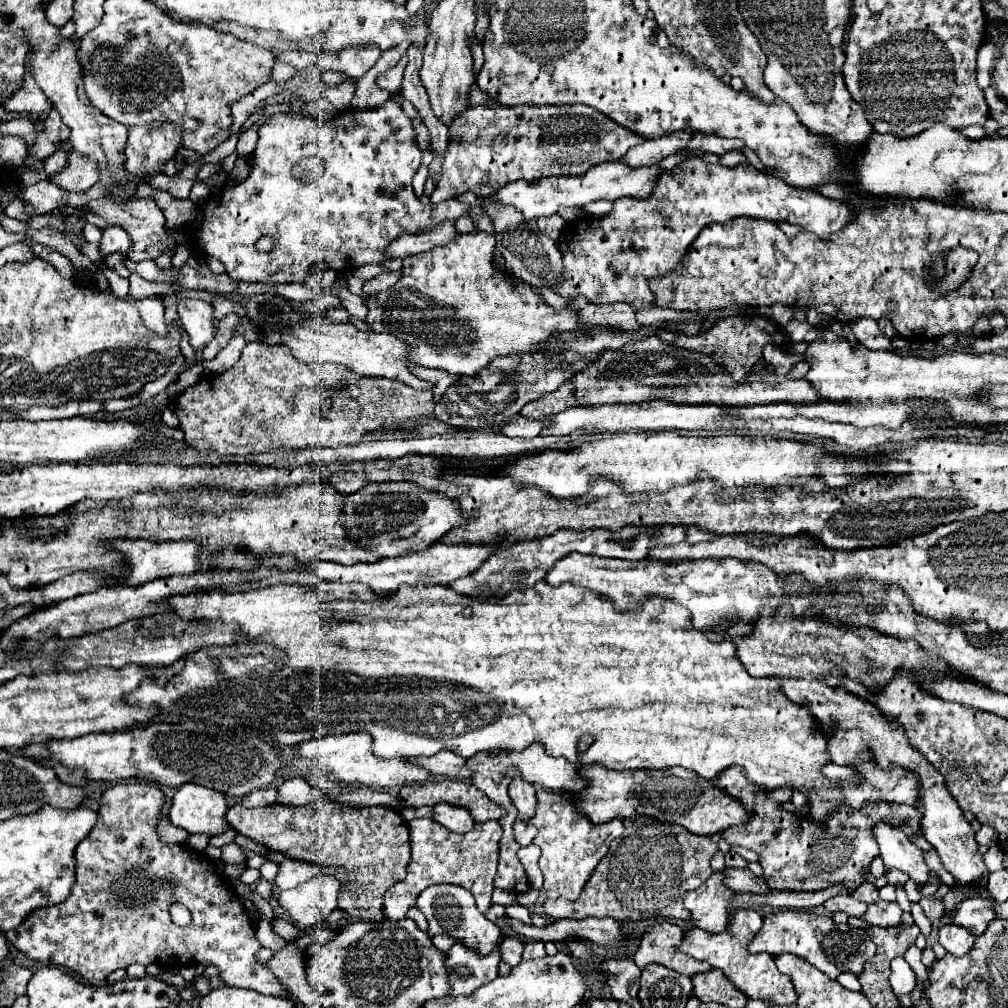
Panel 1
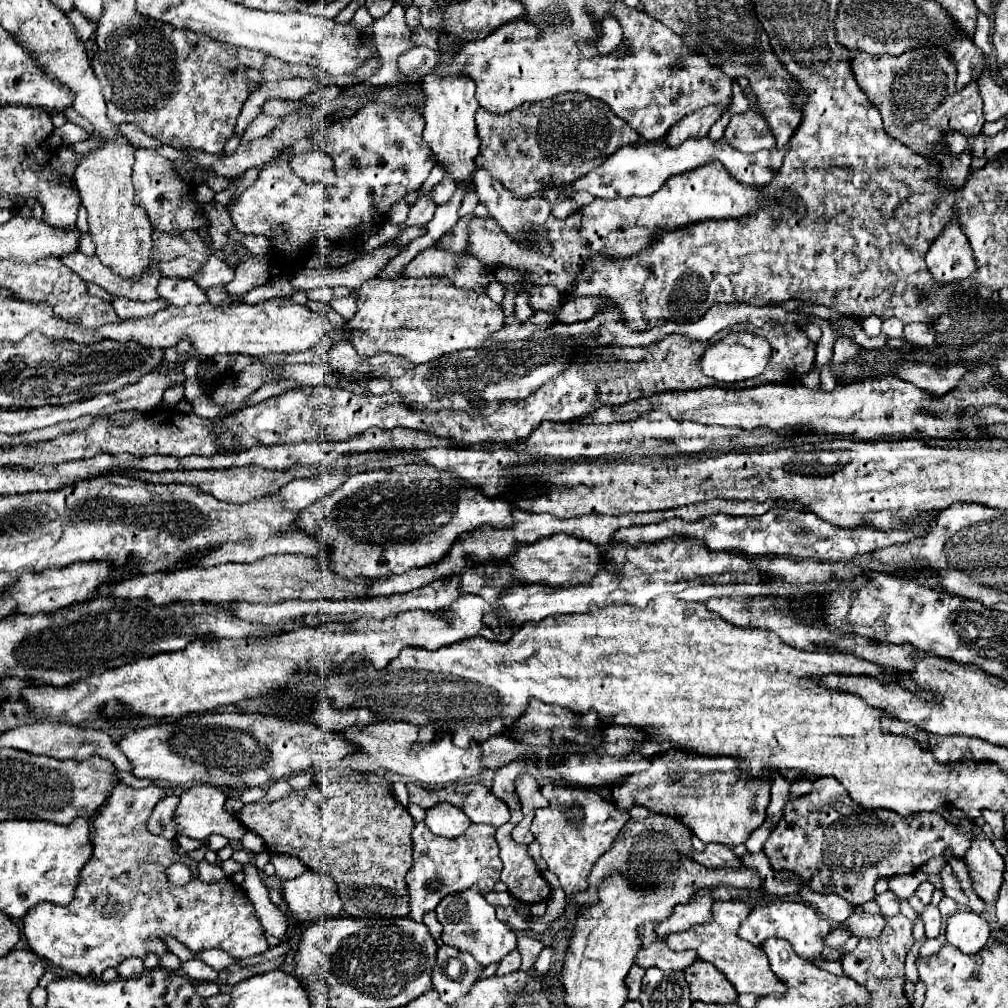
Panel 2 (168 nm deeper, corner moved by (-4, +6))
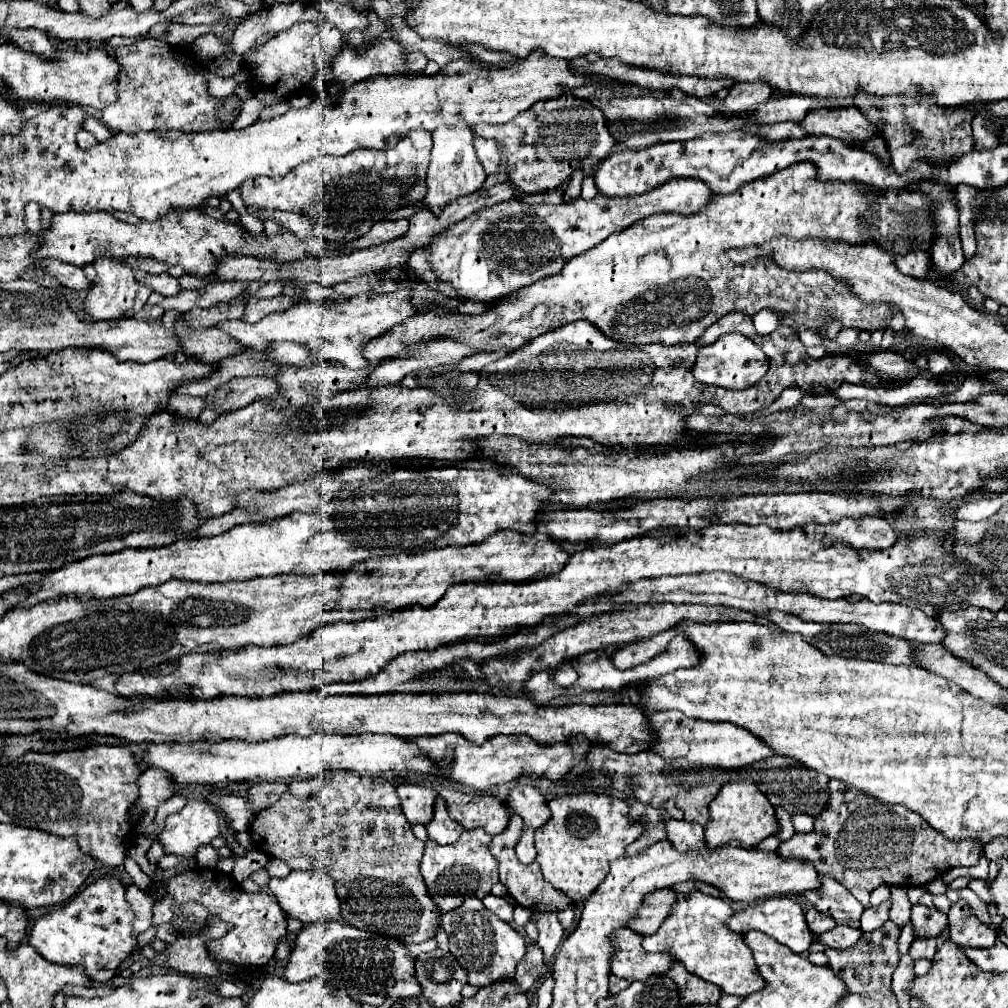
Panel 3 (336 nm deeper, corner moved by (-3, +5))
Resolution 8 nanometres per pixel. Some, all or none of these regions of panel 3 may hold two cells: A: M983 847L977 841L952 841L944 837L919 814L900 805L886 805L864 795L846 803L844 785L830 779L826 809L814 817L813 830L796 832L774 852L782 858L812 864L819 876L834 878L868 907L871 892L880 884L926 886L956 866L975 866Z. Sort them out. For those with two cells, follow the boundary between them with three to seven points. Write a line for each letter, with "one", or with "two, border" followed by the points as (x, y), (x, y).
A: one

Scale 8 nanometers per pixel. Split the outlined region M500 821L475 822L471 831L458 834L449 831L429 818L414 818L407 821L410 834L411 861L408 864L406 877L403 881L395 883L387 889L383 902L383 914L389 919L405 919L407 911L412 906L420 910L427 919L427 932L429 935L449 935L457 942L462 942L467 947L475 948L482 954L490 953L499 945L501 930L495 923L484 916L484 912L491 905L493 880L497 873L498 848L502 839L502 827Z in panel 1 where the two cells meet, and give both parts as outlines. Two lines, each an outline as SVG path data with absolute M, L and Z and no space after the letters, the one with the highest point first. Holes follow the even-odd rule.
M429 818L407 821L410 834L411 861L406 877L387 889L383 902L383 914L389 919L405 919L407 911L417 903L421 891L436 884L454 884L472 893L482 914L491 905L493 880L497 873L498 848L502 839L500 821L475 822L471 831L458 834L449 831Z
M436 884L424 889L418 895L415 906L427 919L429 935L449 935L467 947L475 948L482 954L490 953L499 945L501 930L482 914L476 900L468 889L454 884Z

